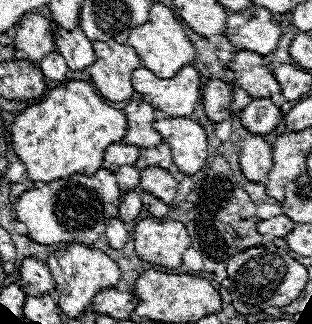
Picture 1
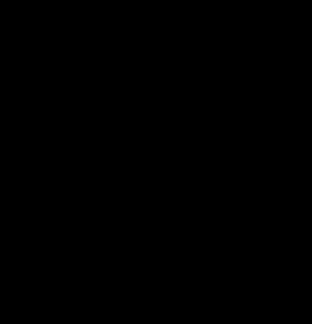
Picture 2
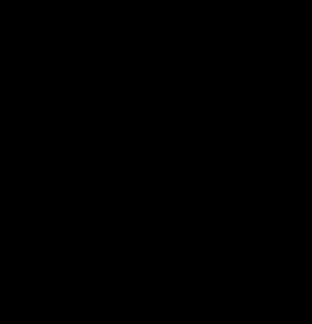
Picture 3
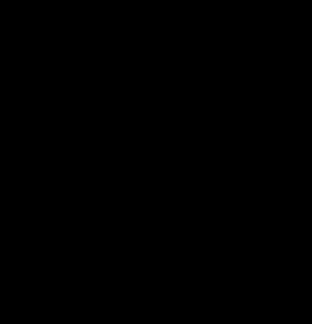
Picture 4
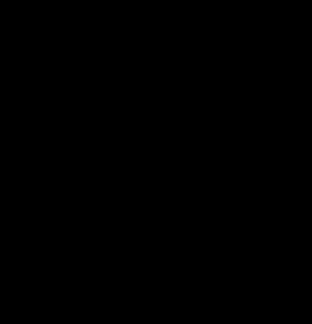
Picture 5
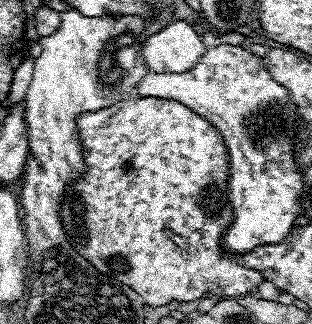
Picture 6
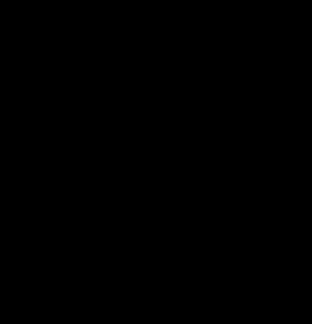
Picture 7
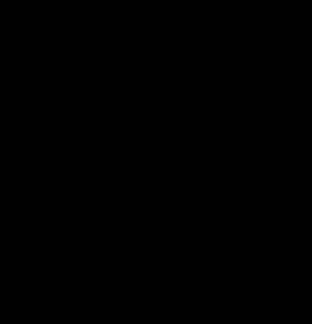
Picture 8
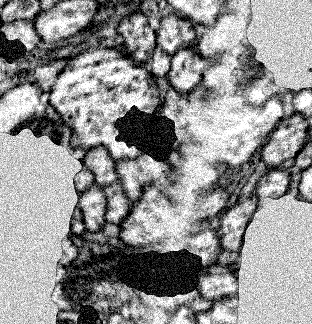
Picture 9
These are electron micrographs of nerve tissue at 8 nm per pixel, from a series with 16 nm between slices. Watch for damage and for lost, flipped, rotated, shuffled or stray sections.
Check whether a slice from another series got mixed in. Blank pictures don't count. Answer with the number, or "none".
6

